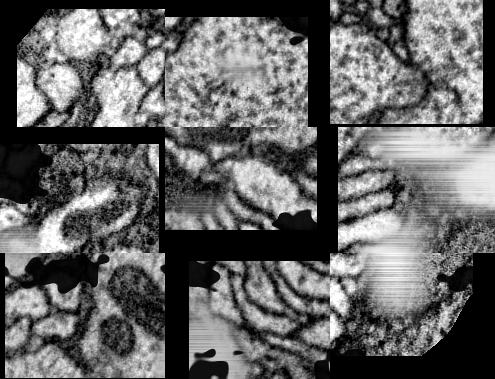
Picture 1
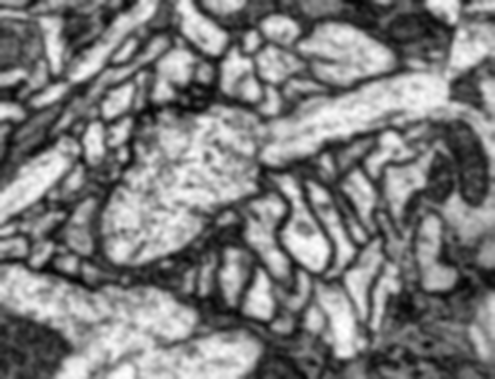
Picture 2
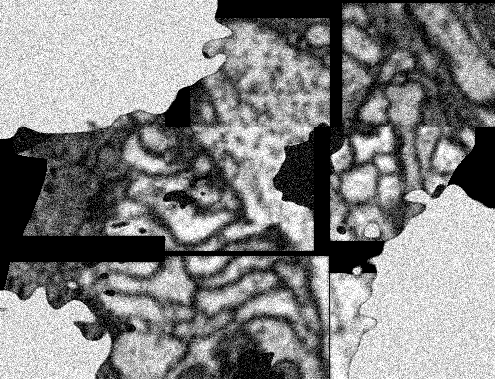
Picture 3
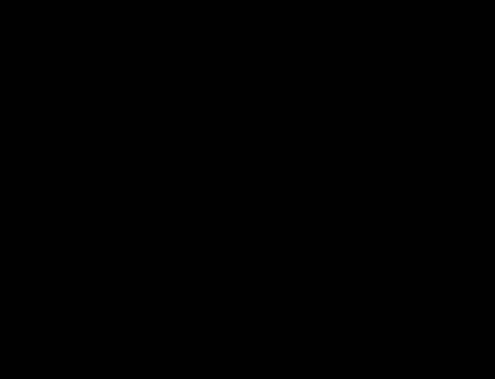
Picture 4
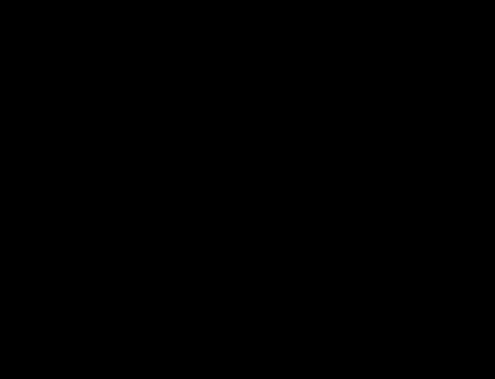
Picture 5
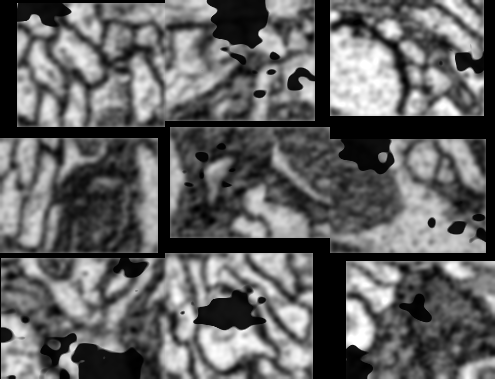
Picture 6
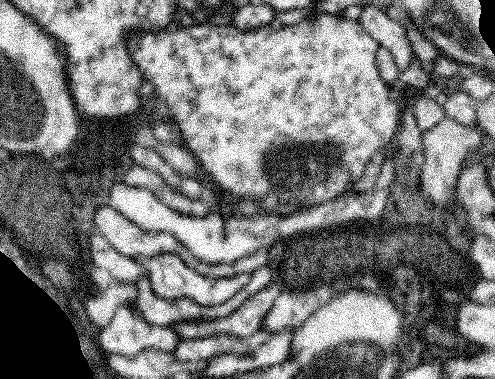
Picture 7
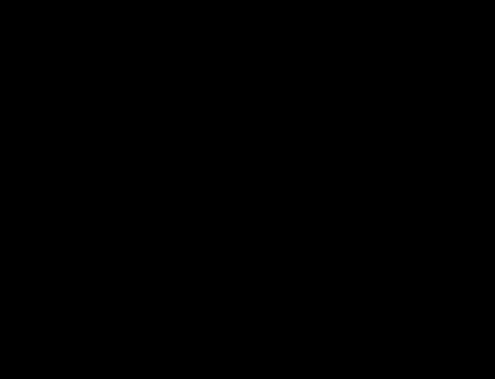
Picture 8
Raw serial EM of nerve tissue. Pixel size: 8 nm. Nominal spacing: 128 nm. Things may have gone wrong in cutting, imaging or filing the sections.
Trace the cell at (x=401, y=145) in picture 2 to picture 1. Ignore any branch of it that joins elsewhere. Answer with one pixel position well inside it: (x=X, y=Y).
(x=222, y=304)

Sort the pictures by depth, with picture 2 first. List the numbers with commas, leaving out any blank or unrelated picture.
2, 3, 1, 7, 6

